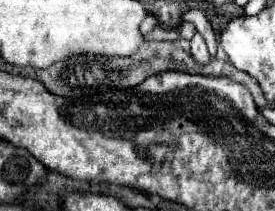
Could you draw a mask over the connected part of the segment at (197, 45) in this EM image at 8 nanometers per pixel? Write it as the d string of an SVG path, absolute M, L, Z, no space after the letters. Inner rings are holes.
M196 34L196 36L192 38L192 50L190 50L190 54L194 56L194 60L196 60L198 64L206 64L206 62L210 60L210 54L208 54L208 50L206 50L204 38L202 38L200 34Z

